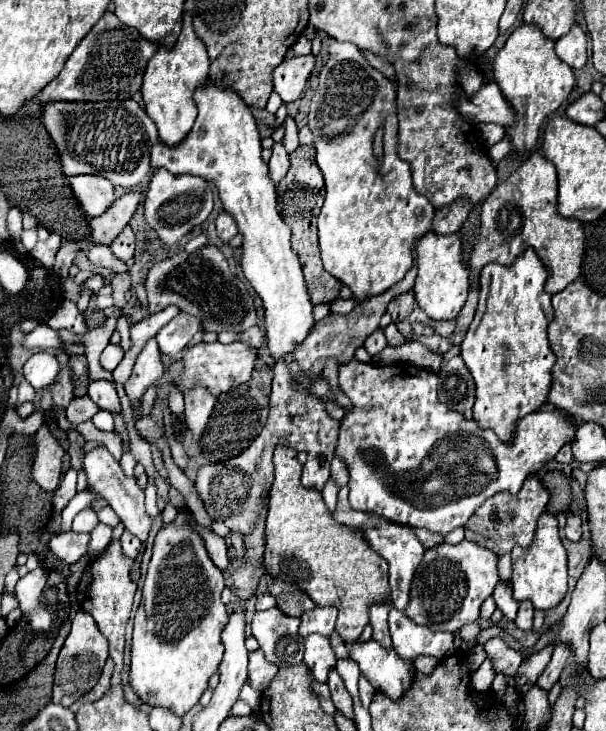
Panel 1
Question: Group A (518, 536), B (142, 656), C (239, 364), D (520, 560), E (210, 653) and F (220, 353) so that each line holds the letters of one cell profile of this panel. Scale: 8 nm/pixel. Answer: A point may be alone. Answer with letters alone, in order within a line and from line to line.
A
B E
C F
D

